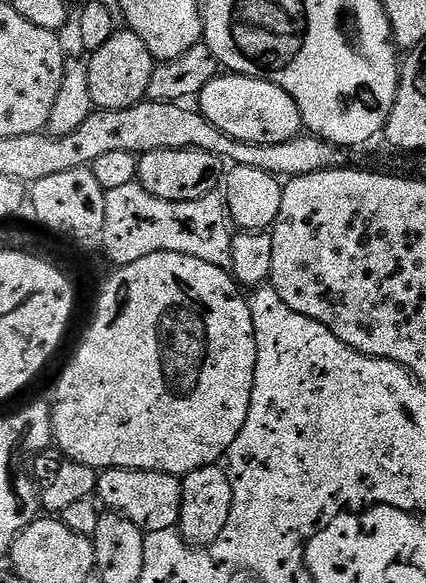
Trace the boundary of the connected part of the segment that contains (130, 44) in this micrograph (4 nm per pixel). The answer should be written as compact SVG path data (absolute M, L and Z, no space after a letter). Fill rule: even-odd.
M128 28L115 29L112 40L104 48L93 51L86 62L88 68L88 92L92 92L95 107L100 110L119 110L135 106L148 92L149 80L156 67L148 44Z

